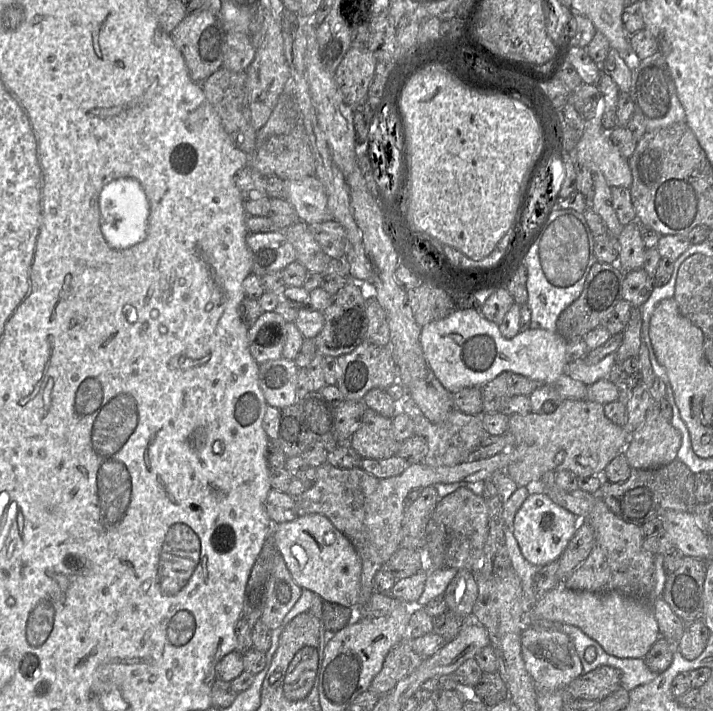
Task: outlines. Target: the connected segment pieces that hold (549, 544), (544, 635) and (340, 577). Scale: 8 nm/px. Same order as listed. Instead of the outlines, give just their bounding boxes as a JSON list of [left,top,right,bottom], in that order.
[[512,489,580,567],[521,626,582,694],[271,514,361,608]]

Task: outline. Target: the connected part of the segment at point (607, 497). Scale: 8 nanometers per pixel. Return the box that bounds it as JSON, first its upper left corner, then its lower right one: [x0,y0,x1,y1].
[597,459,697,526]

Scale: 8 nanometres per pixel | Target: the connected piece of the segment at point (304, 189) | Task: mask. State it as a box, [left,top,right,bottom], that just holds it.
[287,175,330,224]

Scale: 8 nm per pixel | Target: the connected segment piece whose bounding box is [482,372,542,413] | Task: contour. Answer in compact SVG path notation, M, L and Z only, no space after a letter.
M503 372L496 378L482 386L483 413L502 413L502 407L512 397L517 395L528 396L542 384L513 372Z

